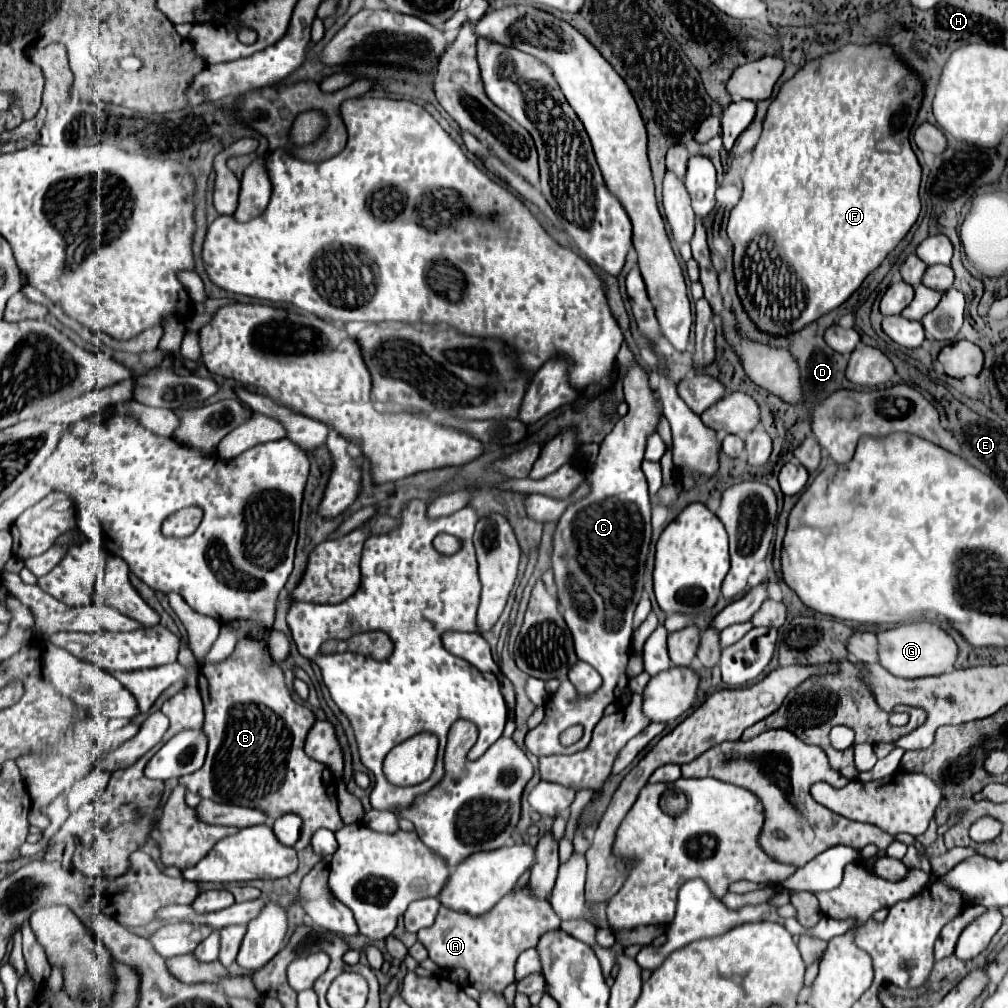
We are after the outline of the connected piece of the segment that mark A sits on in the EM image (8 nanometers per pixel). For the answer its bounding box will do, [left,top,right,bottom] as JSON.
[417,888,559,992]

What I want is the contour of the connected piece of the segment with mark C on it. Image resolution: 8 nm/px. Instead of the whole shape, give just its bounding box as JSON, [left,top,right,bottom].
[525,370,659,754]

